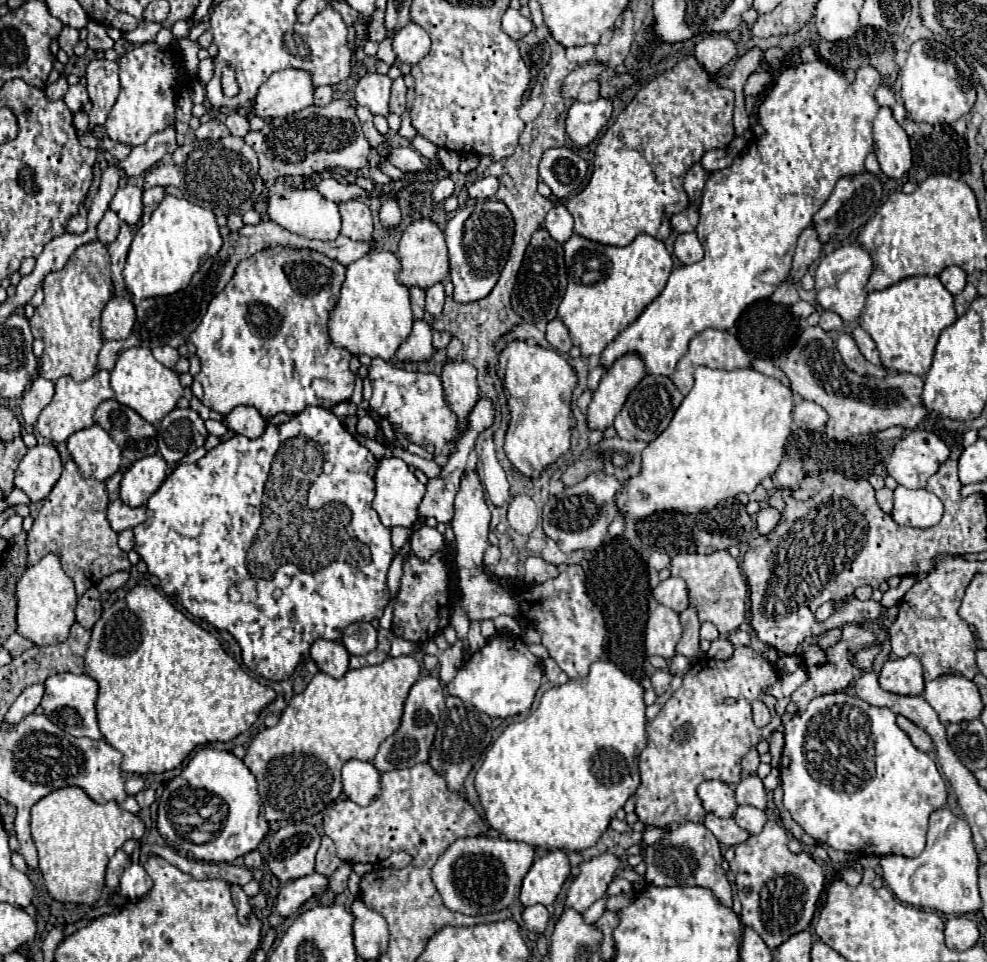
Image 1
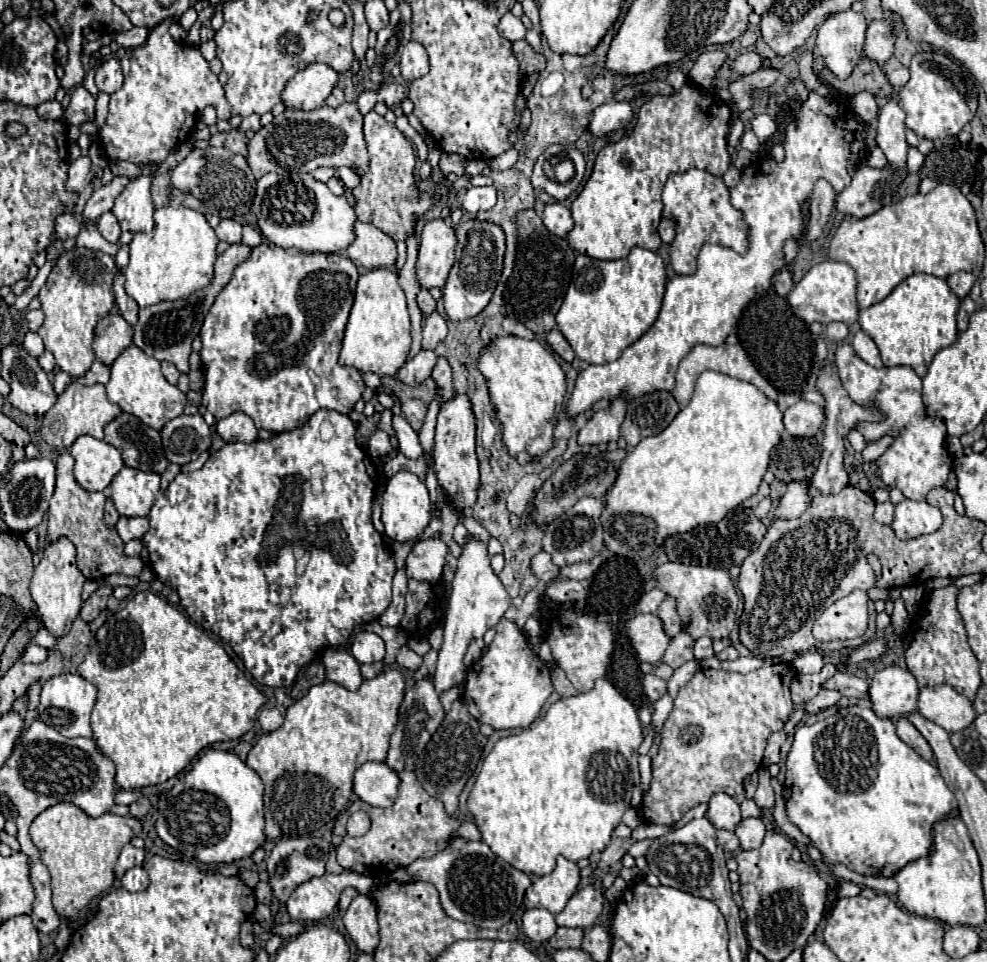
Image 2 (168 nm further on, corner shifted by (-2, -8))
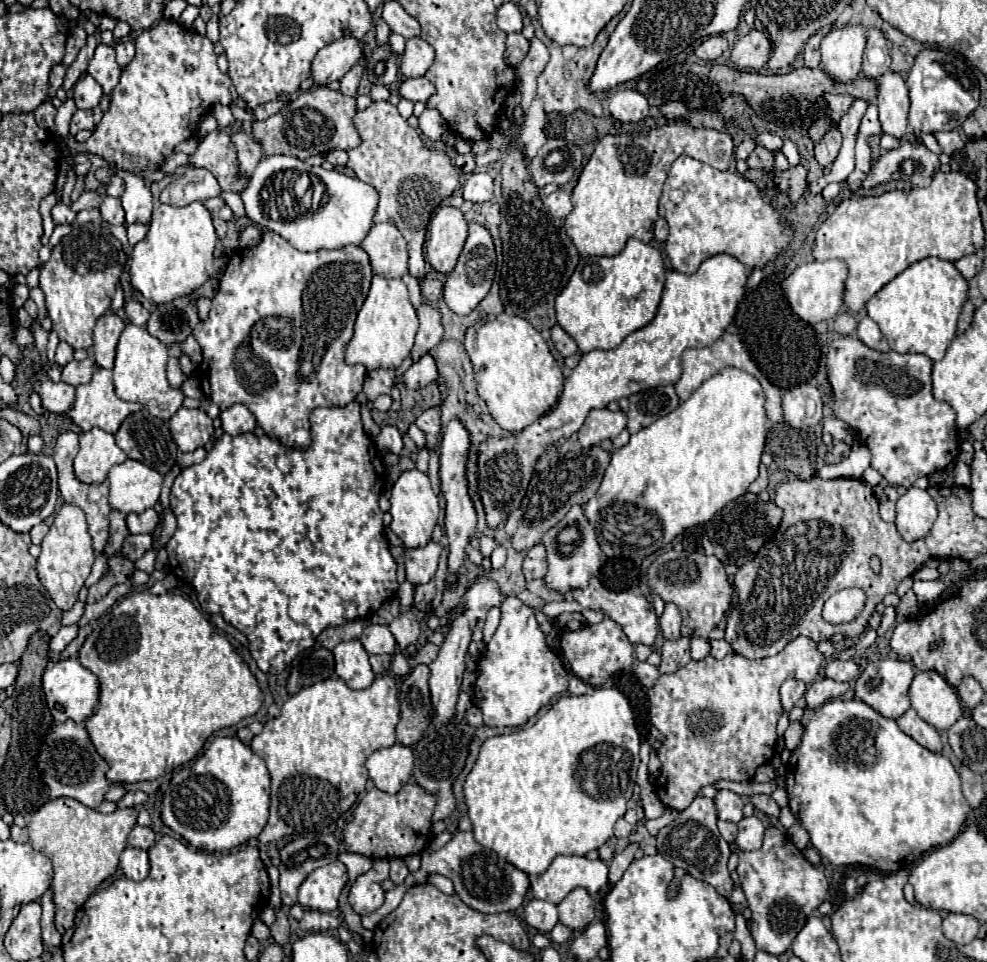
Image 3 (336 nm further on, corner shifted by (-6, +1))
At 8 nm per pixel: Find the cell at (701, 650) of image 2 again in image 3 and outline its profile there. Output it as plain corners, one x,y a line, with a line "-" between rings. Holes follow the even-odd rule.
693,637
693,639
691,639
691,649
689,649
689,653
691,653
691,659
693,659
693,661
705,659
705,657
709,655
709,639

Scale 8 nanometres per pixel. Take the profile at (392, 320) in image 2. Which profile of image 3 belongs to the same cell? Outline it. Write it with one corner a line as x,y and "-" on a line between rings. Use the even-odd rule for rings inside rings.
373,275
369,295
357,315
353,339
347,345
345,361
349,365
361,363
371,369
395,369
409,357
417,333
417,315
409,301
407,287
401,279
387,279

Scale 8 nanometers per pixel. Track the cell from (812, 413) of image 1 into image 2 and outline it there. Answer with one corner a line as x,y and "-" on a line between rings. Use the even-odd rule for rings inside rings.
799,400
783,412
785,430
793,436
815,436
823,426
823,410
817,404

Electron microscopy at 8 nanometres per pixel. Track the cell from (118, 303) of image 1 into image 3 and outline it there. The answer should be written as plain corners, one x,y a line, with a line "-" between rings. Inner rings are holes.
105,313
97,319
97,325
93,329
93,357
97,367
113,369
115,347
123,329
125,321
115,313

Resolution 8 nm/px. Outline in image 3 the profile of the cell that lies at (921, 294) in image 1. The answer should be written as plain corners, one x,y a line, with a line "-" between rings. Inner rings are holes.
937,257
921,259
883,285
867,301
867,313
871,319
863,317
859,321
857,337
877,351
889,351
891,347
897,353
923,353
933,361
939,361
955,337
957,319
967,301
967,293
967,281
951,261

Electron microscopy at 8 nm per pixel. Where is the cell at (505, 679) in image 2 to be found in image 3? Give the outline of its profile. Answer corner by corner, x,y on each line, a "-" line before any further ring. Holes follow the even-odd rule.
505,597
501,603
501,623
493,635
493,639
487,643
485,653
479,659
479,677
475,681
475,703
483,713
483,723
487,727
517,727
527,723
531,717
539,713
541,707
549,705
549,701
555,695
561,695
567,691
569,685
569,671
565,669
559,655
555,655
545,635
535,619
535,609
527,607
519,597

